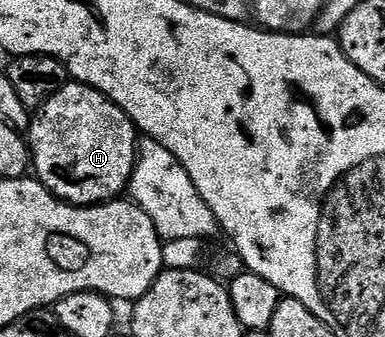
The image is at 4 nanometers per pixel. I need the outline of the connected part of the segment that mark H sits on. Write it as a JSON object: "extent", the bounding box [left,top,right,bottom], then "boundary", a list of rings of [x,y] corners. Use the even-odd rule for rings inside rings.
{"extent":[27,80,139,206],"boundary":[[[70,80],[32,115],[27,145],[32,173],[56,198],[73,206],[99,206],[128,191],[137,163],[139,131],[108,96]]]}

